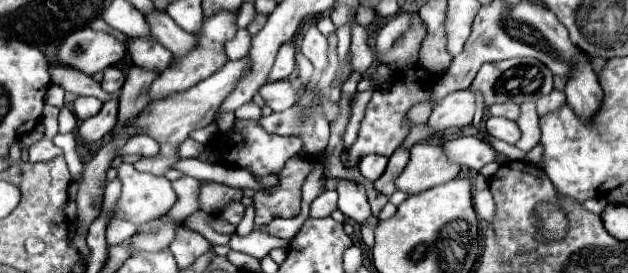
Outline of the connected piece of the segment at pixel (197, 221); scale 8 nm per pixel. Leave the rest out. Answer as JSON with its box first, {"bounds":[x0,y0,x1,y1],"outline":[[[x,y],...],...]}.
{"bounds":[185,210,229,244],"outline":[[[197,210],[197,212],[193,212],[189,218],[185,218],[185,226],[187,228],[191,228],[191,230],[195,230],[195,232],[199,232],[201,236],[205,236],[211,244],[229,244],[229,234],[219,234],[219,232],[215,232],[209,224],[211,224],[211,220],[213,220],[213,216],[211,214],[207,214],[207,212],[203,212],[203,210]]]}

